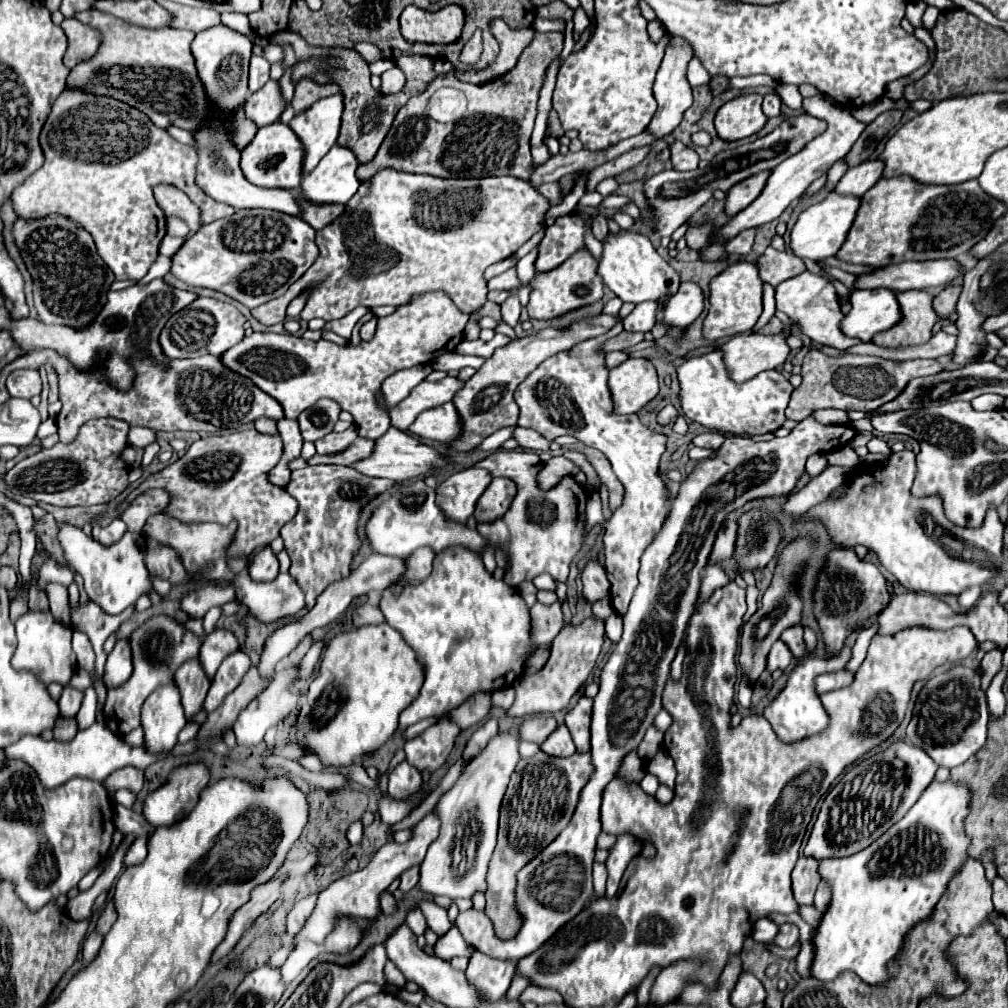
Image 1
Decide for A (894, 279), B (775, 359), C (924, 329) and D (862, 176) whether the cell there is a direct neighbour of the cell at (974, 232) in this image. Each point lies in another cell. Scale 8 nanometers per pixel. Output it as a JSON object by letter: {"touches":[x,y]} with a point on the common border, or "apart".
{"A":{"touches":[913,260]},"B":"apart","C":"apart","D":{"touches":[870,188]}}

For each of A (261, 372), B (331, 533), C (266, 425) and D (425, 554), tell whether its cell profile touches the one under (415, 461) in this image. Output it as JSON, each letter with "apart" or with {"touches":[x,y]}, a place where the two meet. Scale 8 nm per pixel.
{"A":{"touches":[384,432]},"B":{"touches":[373,476]},"C":"apart","D":"apart"}

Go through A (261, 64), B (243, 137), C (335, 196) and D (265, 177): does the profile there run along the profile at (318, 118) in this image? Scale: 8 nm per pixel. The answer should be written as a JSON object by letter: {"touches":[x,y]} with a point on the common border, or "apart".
{"A":"apart","B":"apart","C":{"touches":[320,160]},"D":{"touches":[301,144]}}

